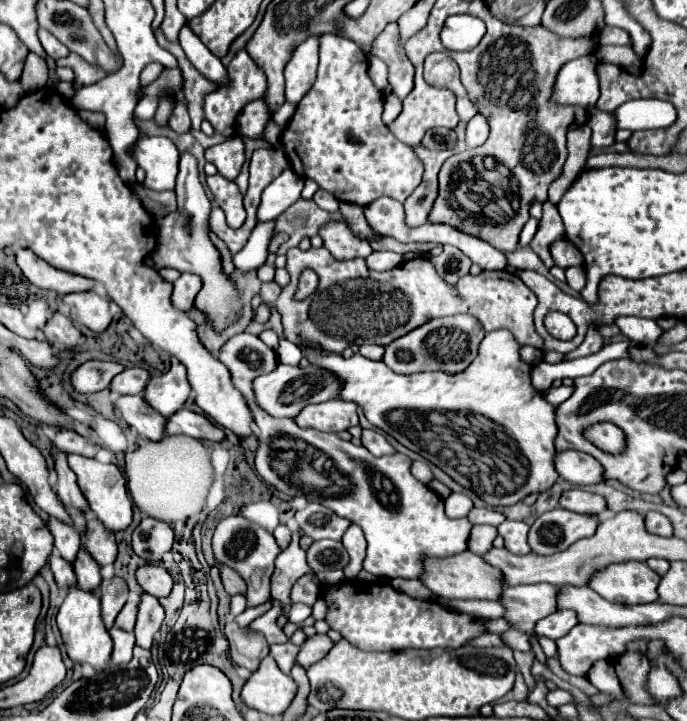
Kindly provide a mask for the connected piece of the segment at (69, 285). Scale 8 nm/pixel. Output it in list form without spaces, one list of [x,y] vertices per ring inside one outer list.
[[[20,249],[16,251],[16,263],[22,269],[22,273],[30,279],[40,289],[50,289],[56,291],[58,295],[68,295],[68,293],[80,293],[80,291],[92,291],[94,281],[76,273],[68,273],[62,269],[56,269],[48,265],[44,259],[36,257],[30,249]]]

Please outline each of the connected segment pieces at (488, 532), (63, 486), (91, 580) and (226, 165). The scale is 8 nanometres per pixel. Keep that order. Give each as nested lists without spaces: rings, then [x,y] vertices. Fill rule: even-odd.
[[[474,525],[472,533],[470,533],[470,541],[468,541],[468,549],[476,555],[482,555],[488,551],[488,547],[492,547],[492,541],[496,539],[498,531],[494,525]]]
[[[52,451],[52,455],[54,455],[56,473],[58,473],[58,487],[56,487],[58,497],[62,499],[66,509],[82,509],[86,515],[90,515],[90,507],[88,507],[84,495],[80,493],[80,487],[76,483],[76,475],[72,473],[72,469],[66,463],[66,453]]]
[[[80,545],[80,553],[76,555],[74,571],[76,571],[76,577],[78,577],[80,589],[88,589],[88,591],[98,589],[100,565],[96,565],[96,561],[92,561],[92,557],[88,557],[88,553],[84,553],[84,545]]]
[[[236,137],[206,149],[206,161],[214,163],[218,173],[226,179],[234,179],[240,173],[240,165],[244,163],[244,145]]]

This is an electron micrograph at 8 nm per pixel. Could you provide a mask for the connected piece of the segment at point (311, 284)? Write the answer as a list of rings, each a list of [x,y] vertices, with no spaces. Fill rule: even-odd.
[[[305,269],[301,274],[298,291],[296,291],[294,299],[296,299],[296,301],[302,301],[302,299],[308,297],[316,287],[318,287],[318,275],[311,269]]]

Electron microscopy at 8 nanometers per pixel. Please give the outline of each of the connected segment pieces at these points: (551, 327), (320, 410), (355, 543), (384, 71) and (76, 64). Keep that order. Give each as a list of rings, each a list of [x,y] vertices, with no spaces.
[[[552,313],[546,319],[546,329],[554,337],[574,337],[576,335],[576,325],[572,325],[572,319],[562,313]]]
[[[332,399],[318,405],[308,405],[298,417],[298,425],[314,427],[320,431],[346,431],[358,425],[358,405],[344,399]]]
[[[352,523],[350,529],[342,537],[342,543],[344,543],[344,547],[346,547],[348,555],[350,555],[350,563],[346,565],[344,575],[346,575],[346,579],[354,579],[360,573],[362,561],[366,557],[366,539],[364,539],[362,529]]]
[[[370,57],[370,69],[368,69],[370,79],[374,81],[374,85],[388,95],[390,93],[390,85],[388,85],[388,67],[384,65],[384,61],[380,61],[378,57]]]
[[[70,53],[70,55],[64,57],[64,59],[56,59],[56,65],[58,65],[58,67],[72,67],[72,69],[74,69],[74,75],[76,75],[74,87],[76,87],[76,89],[82,87],[82,85],[96,83],[96,81],[100,81],[100,79],[106,75],[102,69],[88,65],[88,63],[86,63],[84,59],[80,59],[80,55],[76,55],[76,53]]]

